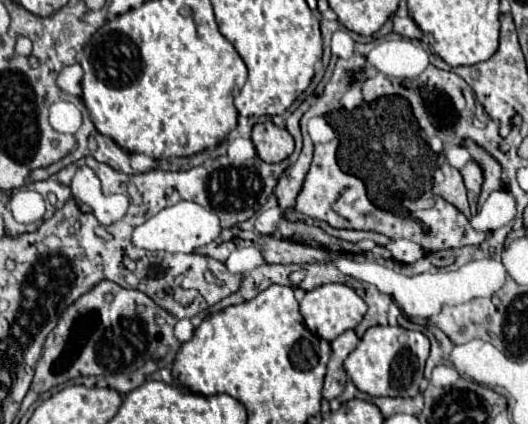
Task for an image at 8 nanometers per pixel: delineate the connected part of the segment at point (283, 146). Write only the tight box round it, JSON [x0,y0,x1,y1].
[252,122,294,162]

